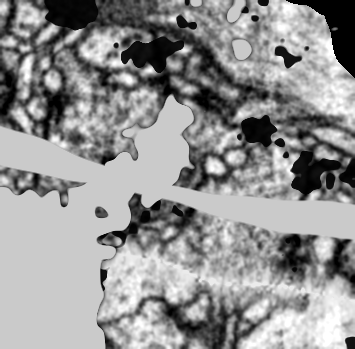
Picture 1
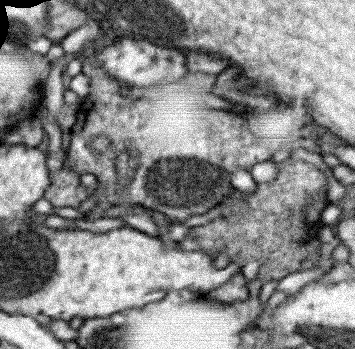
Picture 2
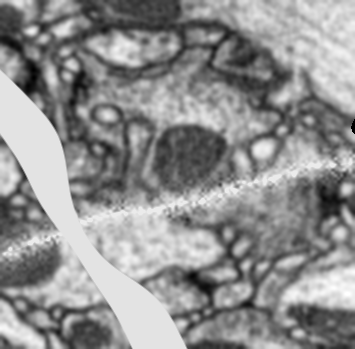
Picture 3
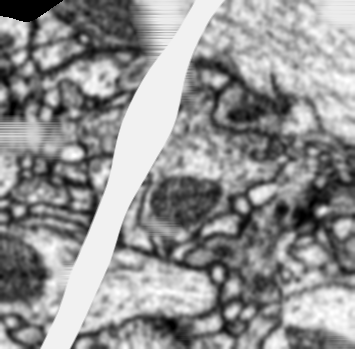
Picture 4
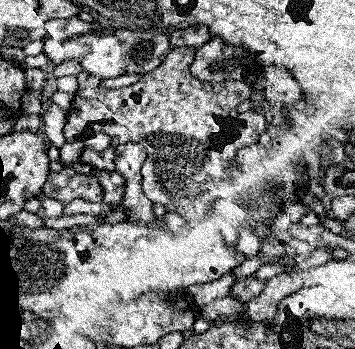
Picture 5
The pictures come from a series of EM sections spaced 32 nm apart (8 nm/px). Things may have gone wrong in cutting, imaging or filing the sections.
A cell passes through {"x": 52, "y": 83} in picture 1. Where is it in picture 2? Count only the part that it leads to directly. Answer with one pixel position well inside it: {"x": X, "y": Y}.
{"x": 79, "y": 84}

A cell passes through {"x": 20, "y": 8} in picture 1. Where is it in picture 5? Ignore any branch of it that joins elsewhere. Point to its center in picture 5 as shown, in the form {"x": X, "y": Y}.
{"x": 52, "y": 6}

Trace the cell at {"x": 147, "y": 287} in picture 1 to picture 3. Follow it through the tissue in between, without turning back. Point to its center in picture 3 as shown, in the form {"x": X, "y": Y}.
{"x": 46, "y": 261}

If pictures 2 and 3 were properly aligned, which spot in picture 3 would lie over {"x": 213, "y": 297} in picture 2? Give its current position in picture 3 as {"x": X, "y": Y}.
{"x": 204, "y": 276}

